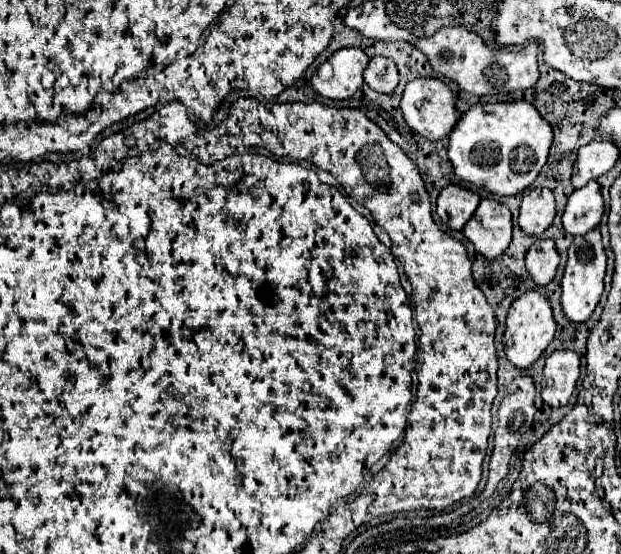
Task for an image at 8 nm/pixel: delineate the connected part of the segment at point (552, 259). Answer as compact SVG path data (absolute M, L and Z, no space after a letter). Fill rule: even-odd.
M536 240L526 252L526 268L538 286L546 286L556 276L560 256L552 240Z

